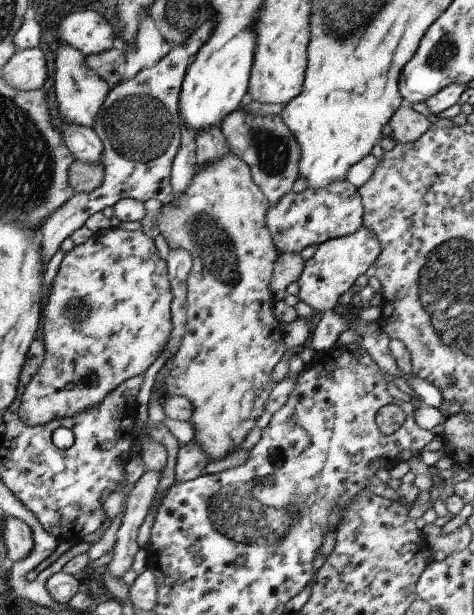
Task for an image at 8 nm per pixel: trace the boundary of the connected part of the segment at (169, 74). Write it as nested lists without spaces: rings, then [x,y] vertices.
[[[207,21],[185,43],[173,46],[154,67],[139,70],[135,77],[120,82],[110,90],[93,125],[93,131],[103,143],[103,183],[91,193],[83,192],[71,197],[46,222],[41,241],[43,247],[47,247],[45,263],[49,263],[61,243],[83,227],[85,221],[97,211],[102,211],[107,206],[113,207],[114,203],[123,198],[135,199],[141,203],[149,199],[162,203],[169,200],[173,190],[171,170],[181,146],[177,99],[179,91],[182,91],[183,75],[188,71],[187,59],[198,53],[203,43],[211,38],[214,28],[215,21]]]

